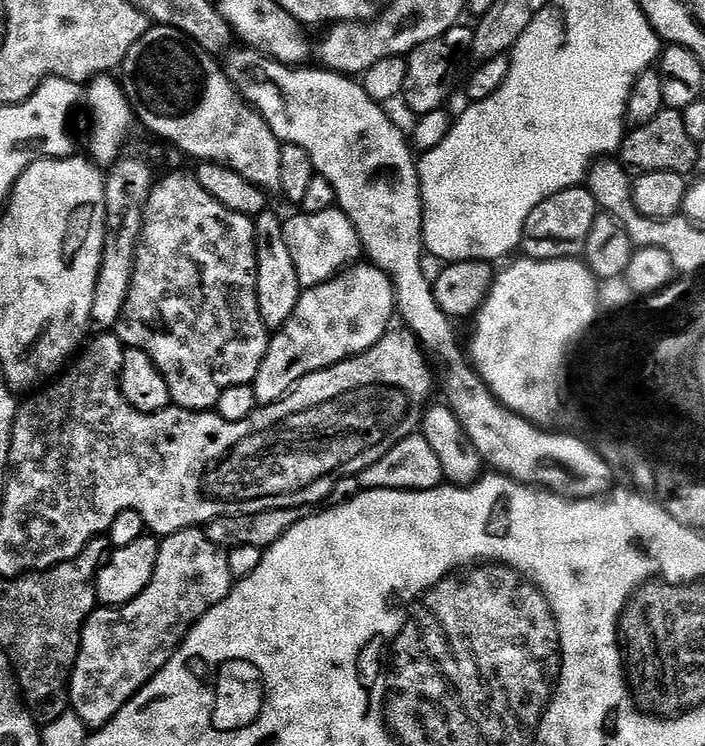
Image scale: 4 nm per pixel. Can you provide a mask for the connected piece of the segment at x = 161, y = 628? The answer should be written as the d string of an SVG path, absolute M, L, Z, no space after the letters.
M203 527L178 530L160 540L158 562L154 566L154 578L129 604L100 606L91 612L84 629L80 631L80 649L76 664L72 668L72 681L68 683L68 699L71 711L82 718L89 729L99 730L113 720L170 662L172 655L180 649L180 643L188 631L218 602L232 593L234 581L230 574L228 553L214 542L210 542Z

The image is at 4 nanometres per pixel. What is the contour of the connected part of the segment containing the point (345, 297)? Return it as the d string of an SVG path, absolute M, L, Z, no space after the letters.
M371 262L357 263L325 284L305 289L294 314L269 339L268 352L254 381L257 401L275 404L302 378L370 351L389 331L388 323L396 315L396 287L391 277Z

